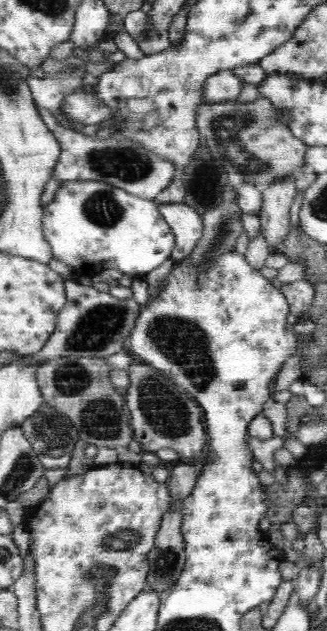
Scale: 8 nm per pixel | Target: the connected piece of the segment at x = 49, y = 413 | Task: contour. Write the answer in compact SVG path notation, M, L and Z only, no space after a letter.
M47 403L27 417L20 429L37 454L44 453L50 457L70 453L80 434L76 433L69 417Z

